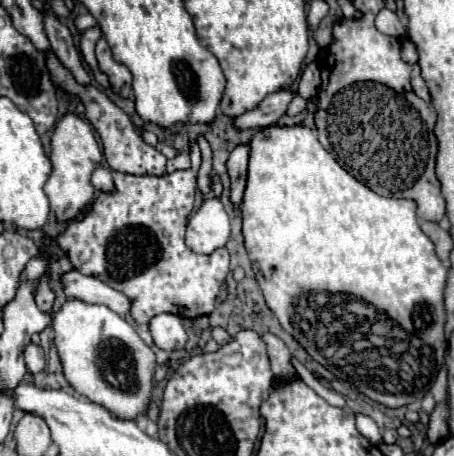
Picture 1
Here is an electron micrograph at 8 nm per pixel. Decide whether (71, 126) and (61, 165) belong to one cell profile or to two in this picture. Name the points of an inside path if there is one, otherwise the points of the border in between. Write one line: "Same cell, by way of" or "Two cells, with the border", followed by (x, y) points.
Same cell, by way of (59, 146)

